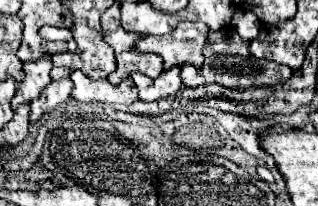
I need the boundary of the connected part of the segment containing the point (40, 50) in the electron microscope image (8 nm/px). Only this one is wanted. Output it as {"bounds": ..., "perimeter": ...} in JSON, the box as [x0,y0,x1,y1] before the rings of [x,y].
{"bounds":[18,25,76,63],"perimeter":[[[26,25],[24,29],[24,37],[18,49],[18,59],[22,63],[32,61],[32,59],[40,59],[40,55],[48,53],[62,53],[62,51],[76,51],[76,41],[46,41],[38,35],[38,29],[28,29],[30,25]]]}

